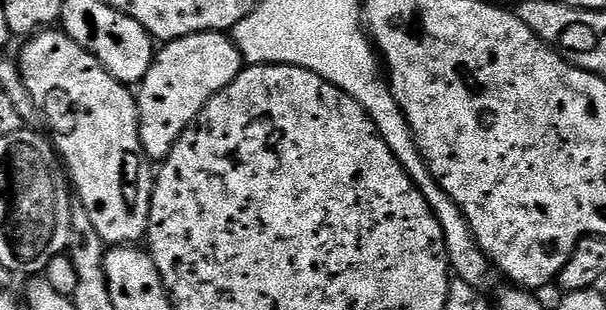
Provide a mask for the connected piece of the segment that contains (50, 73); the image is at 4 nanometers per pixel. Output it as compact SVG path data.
M46 28L32 35L26 42L29 43L22 48L21 58L19 57L22 78L26 82L27 91L30 92L31 97L35 100L37 109L43 115L44 121L49 121L49 126L53 129L54 135L52 134L51 141L57 147L62 163L67 167L71 186L75 191L76 197L79 199L79 204L87 212L87 216L91 216L91 224L95 224L95 228L99 231L99 236L103 236L103 240L110 247L140 243L140 238L142 241L149 233L149 205L153 199L155 174L152 169L150 171L141 171L147 165L147 162L141 152L139 116L137 115L137 100L134 91L118 78L113 78L111 72L107 72L107 68L103 68L103 64L99 64L99 60L94 54L87 52L79 44L75 44L75 40L71 40L71 36L67 36L65 31L60 28Z

